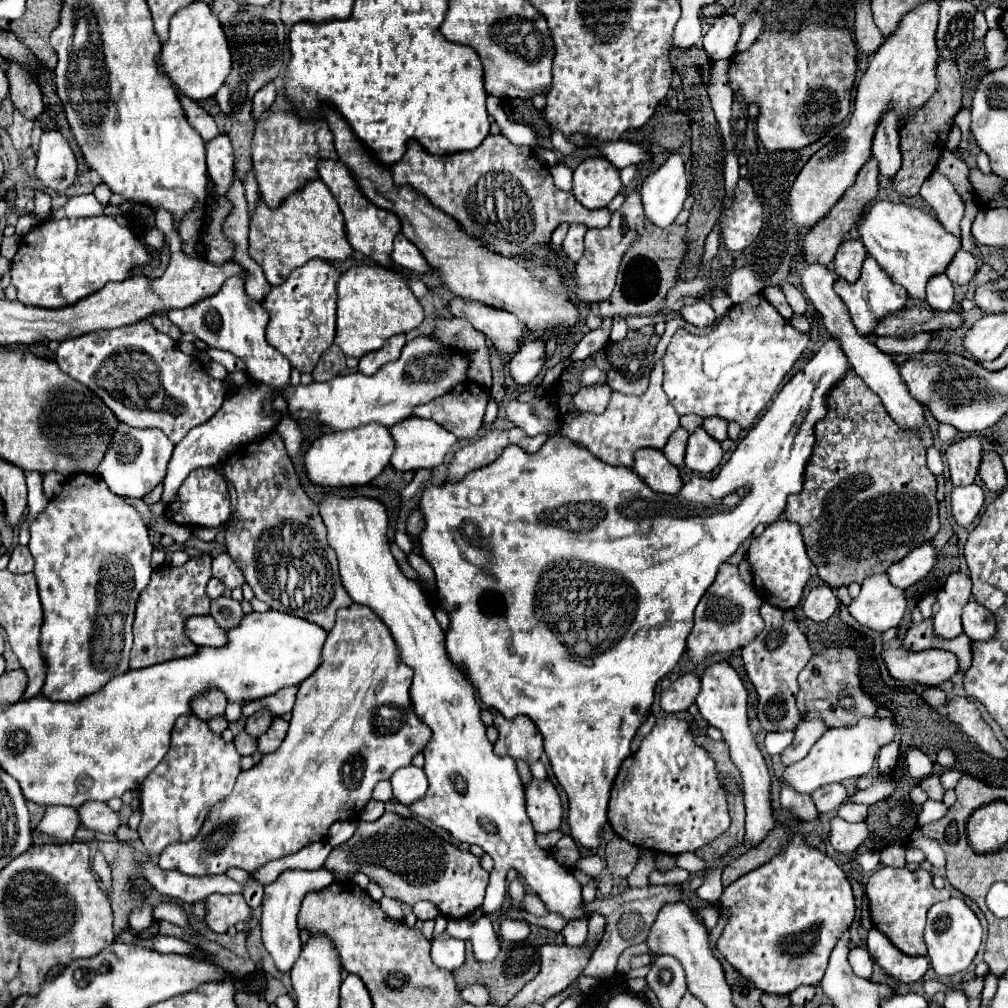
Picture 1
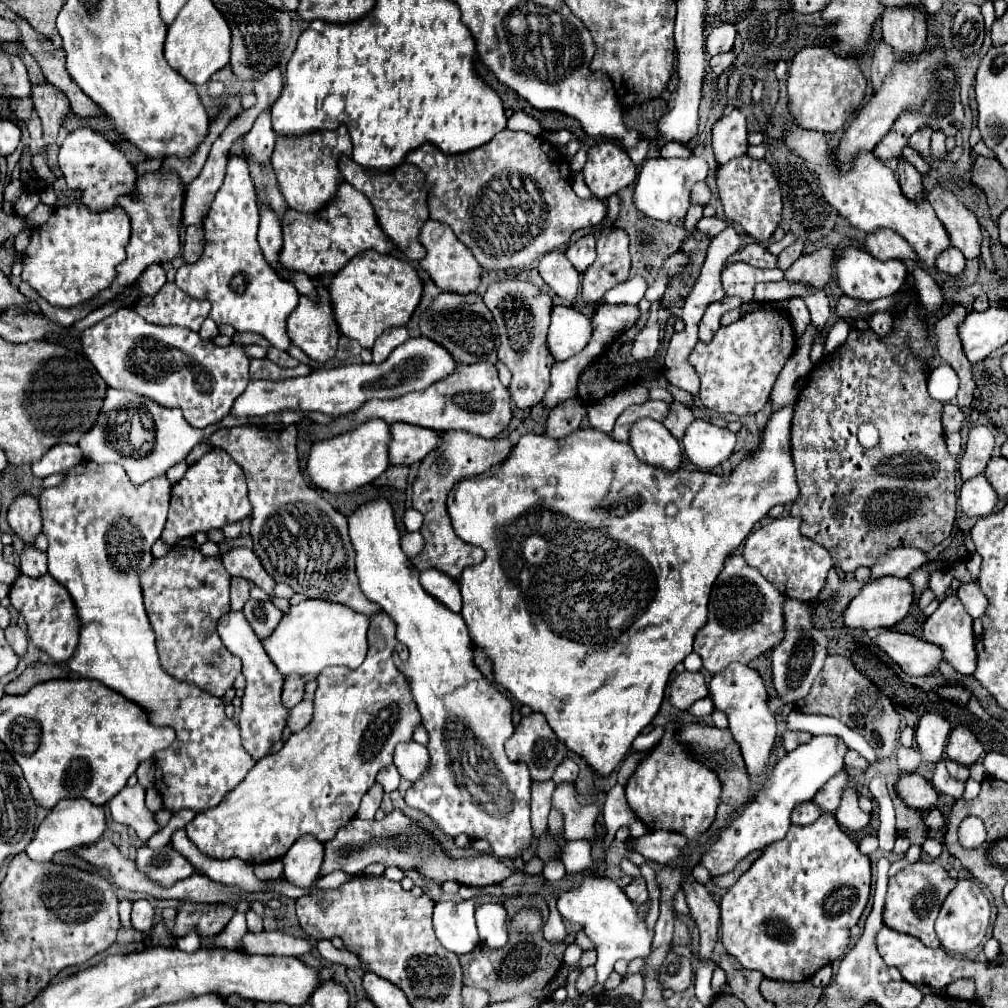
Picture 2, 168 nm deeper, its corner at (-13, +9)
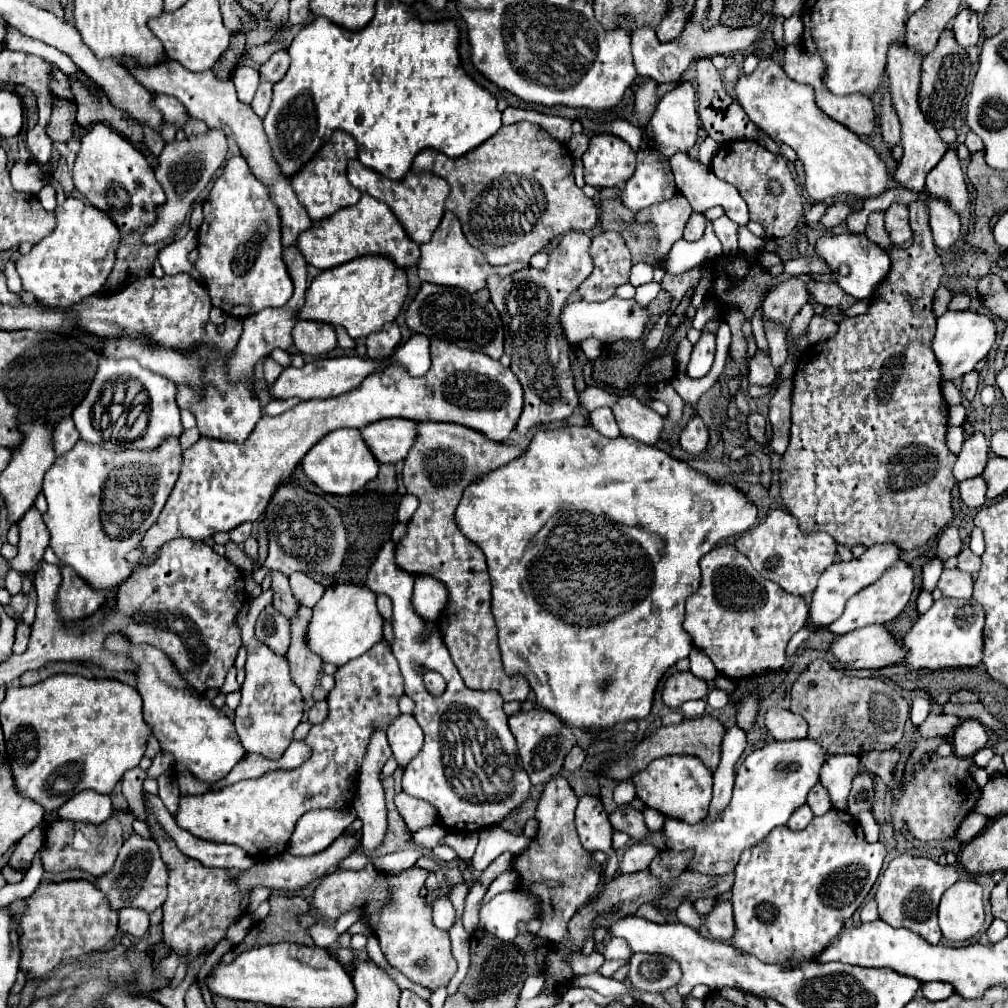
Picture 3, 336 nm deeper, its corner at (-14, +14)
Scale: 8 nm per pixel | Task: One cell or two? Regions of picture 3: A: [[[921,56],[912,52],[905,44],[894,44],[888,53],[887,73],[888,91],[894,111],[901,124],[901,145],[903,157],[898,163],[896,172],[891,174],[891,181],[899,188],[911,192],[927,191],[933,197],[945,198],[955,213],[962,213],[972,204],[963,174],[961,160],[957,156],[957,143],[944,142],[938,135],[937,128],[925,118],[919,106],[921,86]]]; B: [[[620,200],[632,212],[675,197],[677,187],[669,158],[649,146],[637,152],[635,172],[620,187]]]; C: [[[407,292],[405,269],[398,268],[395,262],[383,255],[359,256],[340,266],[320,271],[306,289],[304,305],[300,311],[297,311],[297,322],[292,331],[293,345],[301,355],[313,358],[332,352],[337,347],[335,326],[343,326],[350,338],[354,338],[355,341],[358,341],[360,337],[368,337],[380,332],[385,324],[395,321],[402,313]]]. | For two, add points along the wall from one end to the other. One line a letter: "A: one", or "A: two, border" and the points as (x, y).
A: two, border (949, 145), (935, 166), (925, 176), (925, 190)
B: one
C: two, border (297, 319), (324, 321), (333, 327)

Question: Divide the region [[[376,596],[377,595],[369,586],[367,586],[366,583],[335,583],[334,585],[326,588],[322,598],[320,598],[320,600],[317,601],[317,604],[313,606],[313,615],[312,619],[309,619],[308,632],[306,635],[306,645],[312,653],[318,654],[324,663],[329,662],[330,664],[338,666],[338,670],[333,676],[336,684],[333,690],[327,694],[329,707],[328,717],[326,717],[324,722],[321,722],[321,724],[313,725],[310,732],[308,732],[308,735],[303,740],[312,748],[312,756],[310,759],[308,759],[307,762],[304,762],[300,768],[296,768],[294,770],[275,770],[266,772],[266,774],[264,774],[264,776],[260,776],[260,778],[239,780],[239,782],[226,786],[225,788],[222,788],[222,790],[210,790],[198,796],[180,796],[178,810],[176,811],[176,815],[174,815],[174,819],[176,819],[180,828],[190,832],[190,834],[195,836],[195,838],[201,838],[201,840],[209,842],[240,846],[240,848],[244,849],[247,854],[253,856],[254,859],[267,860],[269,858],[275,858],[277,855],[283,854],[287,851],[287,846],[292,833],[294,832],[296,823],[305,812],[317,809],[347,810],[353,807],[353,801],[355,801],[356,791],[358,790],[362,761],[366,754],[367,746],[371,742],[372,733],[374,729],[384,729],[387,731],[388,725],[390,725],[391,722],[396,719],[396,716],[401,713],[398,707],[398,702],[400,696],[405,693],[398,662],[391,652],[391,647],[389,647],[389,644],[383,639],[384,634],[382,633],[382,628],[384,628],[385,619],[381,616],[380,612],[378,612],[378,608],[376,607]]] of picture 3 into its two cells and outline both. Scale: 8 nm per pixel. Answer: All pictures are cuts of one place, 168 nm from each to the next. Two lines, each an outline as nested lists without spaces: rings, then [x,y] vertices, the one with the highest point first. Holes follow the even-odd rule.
[[[335,583],[326,588],[324,595],[313,606],[312,619],[309,619],[308,632],[306,635],[306,645],[308,649],[318,654],[325,663],[343,666],[351,662],[354,658],[359,658],[362,654],[371,650],[375,644],[381,642],[384,637],[384,618],[376,607],[376,594],[366,583]]]
[[[384,639],[359,658],[337,669],[333,676],[336,684],[327,694],[328,717],[321,724],[313,725],[303,740],[312,748],[312,756],[307,762],[294,770],[275,770],[266,772],[260,778],[239,780],[222,790],[210,790],[198,796],[180,796],[174,815],[178,826],[195,838],[240,846],[254,859],[267,860],[287,851],[296,823],[305,812],[317,809],[347,810],[353,807],[362,761],[372,733],[374,729],[387,731],[388,725],[401,713],[398,702],[405,692],[398,662]]]

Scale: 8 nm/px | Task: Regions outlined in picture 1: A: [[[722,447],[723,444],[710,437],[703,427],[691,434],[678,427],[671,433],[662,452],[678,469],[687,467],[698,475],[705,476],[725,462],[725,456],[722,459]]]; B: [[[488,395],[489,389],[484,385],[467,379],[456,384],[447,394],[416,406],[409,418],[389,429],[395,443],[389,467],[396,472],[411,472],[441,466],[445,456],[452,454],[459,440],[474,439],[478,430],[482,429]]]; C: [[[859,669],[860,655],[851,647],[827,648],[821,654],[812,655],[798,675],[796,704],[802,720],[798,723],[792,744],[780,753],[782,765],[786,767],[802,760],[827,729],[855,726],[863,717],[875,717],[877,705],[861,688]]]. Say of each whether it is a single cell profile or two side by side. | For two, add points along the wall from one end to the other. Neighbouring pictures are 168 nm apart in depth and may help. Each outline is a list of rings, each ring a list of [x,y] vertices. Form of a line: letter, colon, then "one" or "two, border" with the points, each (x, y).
A: two, border (689, 434), (683, 454), (683, 464), (685, 466)
B: two, border (410, 417), (432, 419), (450, 431), (458, 440)
C: two, border (802, 720), (819, 719), (826, 729)

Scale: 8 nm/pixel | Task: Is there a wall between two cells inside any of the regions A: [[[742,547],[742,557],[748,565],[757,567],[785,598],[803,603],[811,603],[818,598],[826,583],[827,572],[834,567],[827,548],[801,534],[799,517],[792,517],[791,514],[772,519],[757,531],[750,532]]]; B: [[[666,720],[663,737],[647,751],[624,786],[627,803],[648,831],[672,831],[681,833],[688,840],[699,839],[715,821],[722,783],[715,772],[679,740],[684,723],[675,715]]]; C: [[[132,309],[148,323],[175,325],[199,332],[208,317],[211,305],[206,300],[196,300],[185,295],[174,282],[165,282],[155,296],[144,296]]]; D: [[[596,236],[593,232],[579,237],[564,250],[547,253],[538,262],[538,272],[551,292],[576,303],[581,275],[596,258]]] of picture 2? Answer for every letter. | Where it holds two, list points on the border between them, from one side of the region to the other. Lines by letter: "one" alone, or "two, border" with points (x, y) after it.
A: one
B: one
C: one
D: two, border (564, 250), (564, 254), (580, 275)

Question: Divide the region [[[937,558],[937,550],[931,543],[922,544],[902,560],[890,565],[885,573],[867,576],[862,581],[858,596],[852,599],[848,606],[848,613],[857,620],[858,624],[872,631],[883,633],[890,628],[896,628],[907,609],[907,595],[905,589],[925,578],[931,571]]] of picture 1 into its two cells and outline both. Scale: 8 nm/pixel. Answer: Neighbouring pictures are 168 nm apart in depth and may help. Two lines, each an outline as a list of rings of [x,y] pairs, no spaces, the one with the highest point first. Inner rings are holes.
[[[931,543],[922,544],[902,560],[890,565],[885,576],[895,588],[905,590],[925,578],[931,571],[937,558],[937,550]]]
[[[878,573],[862,581],[858,596],[852,599],[847,610],[862,627],[883,633],[900,624],[907,600],[905,590],[892,586],[885,573]]]

